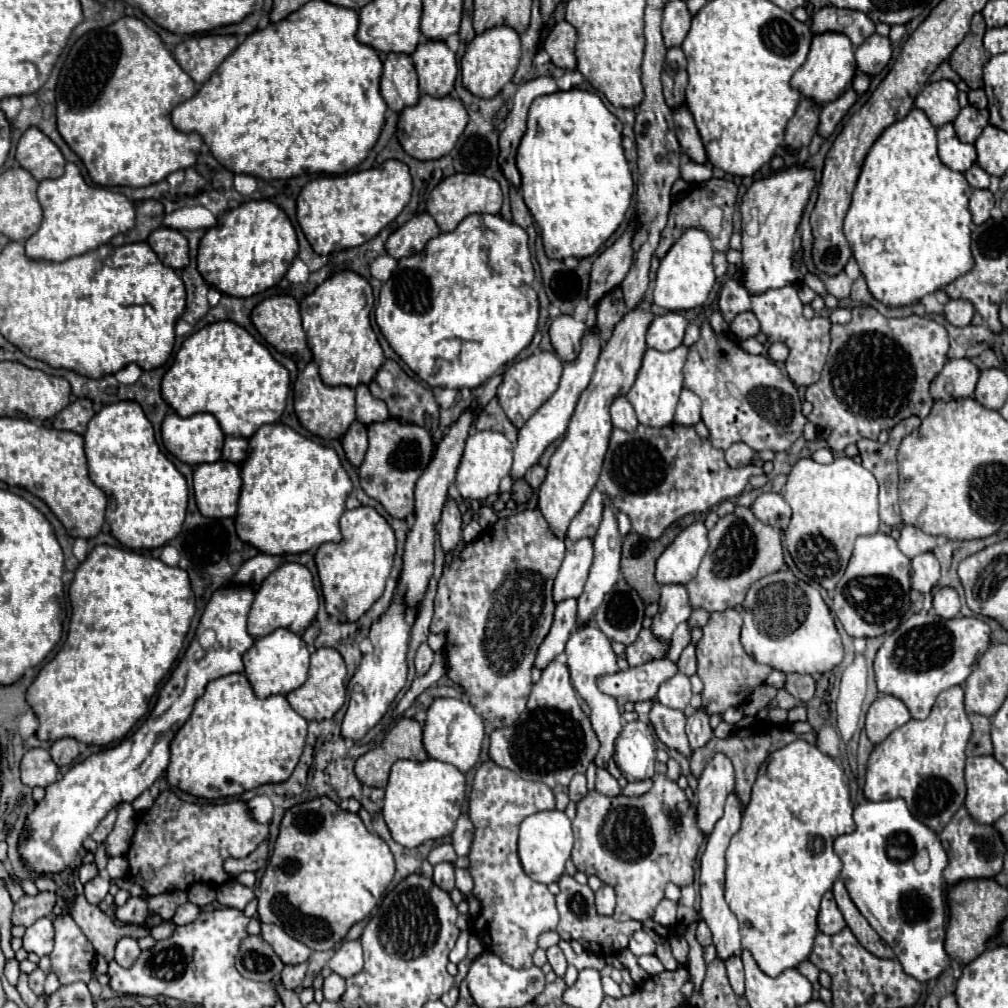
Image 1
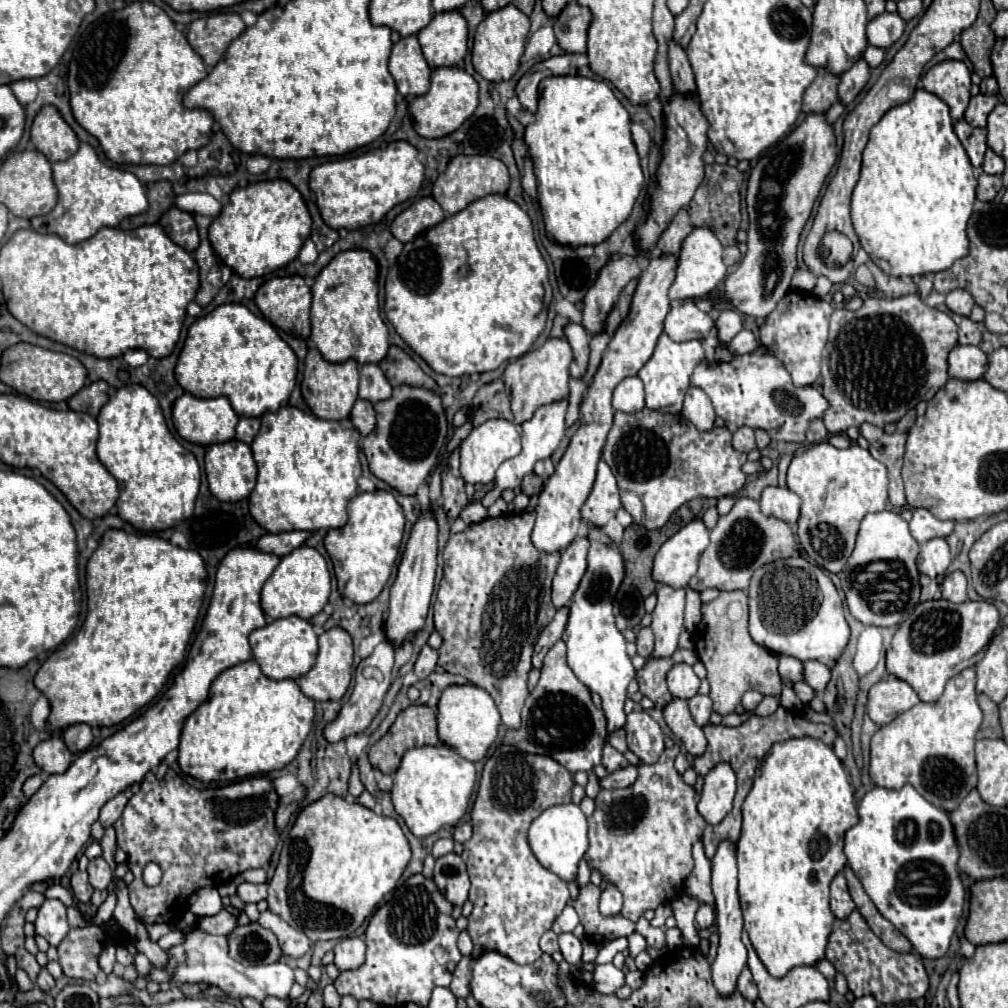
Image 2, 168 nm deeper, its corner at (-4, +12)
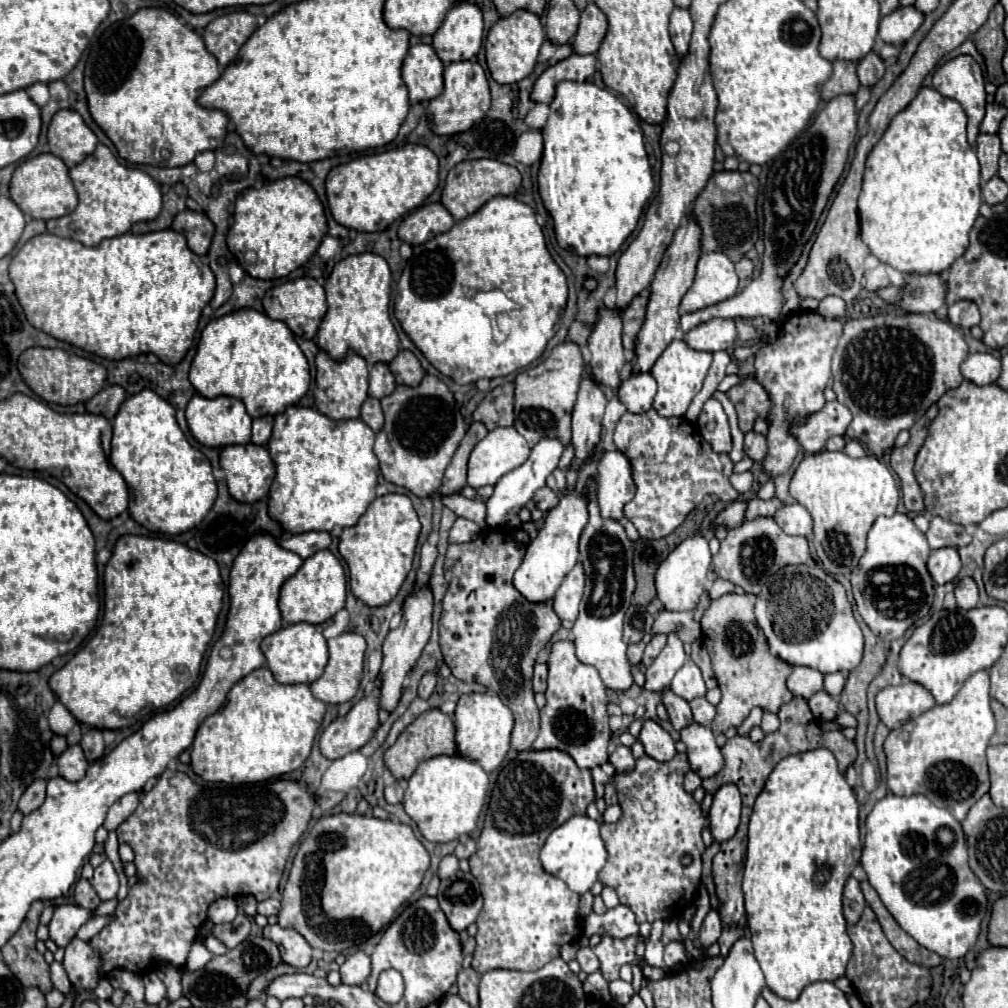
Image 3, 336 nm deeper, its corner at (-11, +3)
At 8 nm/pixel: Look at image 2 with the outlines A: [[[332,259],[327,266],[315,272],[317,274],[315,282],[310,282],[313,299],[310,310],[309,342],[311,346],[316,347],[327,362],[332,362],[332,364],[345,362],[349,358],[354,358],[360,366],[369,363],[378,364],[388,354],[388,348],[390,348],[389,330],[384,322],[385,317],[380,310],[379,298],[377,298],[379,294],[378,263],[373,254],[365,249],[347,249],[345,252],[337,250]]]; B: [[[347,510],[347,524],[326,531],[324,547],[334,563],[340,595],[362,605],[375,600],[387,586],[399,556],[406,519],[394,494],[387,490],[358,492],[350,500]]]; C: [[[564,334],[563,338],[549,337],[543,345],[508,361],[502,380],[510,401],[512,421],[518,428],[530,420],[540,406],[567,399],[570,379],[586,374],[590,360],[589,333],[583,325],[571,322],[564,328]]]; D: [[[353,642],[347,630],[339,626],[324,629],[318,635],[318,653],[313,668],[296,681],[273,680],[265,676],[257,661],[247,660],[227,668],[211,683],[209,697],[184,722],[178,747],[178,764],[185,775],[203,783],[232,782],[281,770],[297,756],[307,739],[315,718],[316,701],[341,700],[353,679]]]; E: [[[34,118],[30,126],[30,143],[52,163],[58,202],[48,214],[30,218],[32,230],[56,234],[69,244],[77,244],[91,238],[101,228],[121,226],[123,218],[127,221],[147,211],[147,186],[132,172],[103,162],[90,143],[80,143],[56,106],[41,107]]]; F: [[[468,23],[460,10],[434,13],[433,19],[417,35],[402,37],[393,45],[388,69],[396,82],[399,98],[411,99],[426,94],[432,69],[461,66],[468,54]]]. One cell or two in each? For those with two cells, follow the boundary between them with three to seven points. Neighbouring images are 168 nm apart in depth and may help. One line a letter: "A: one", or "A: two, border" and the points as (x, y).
A: one
B: one
C: two, border (563, 337), (568, 341), (572, 352), (572, 359), (569, 364), (569, 375), (571, 377)
D: two, border (296, 681), (298, 687), (315, 701)
E: two, border (80, 143), (69, 157), (52, 163)
F: two, border (417, 35), (416, 38), (424, 59), (431, 69)

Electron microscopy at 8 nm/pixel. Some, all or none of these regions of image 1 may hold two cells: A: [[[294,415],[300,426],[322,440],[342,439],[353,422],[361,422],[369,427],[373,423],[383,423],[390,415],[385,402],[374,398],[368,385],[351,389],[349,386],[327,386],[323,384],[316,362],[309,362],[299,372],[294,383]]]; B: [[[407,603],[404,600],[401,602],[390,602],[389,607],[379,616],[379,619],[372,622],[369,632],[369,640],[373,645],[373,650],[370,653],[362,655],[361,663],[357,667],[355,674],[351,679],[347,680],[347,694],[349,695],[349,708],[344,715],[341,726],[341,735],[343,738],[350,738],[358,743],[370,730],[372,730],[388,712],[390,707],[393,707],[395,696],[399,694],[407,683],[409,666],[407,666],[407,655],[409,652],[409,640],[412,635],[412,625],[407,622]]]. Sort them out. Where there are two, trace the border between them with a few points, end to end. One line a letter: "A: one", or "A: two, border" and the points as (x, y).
A: two, border (354, 389), (355, 405), (356, 420)
B: one

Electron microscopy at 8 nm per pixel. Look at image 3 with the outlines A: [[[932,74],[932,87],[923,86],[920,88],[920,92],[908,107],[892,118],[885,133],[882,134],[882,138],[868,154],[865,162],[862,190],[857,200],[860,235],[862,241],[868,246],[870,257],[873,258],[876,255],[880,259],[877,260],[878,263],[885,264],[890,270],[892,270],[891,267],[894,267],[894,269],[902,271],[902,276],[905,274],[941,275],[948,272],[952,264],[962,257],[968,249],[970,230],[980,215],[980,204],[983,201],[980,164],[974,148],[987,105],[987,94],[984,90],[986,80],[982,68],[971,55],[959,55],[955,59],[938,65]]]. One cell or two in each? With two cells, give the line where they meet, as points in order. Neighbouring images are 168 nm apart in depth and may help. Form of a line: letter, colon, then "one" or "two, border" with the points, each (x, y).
A: two, border (930, 87), (944, 96), (953, 98), (961, 106), (966, 118), (966, 139), (973, 147)

